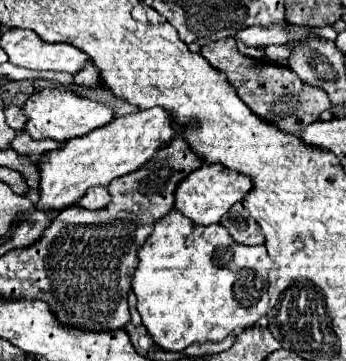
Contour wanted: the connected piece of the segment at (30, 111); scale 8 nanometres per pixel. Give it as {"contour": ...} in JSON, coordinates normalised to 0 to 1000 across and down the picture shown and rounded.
{"contour":[[[182,238],[130,244],[130,249],[113,249],[113,255],[90,260],[61,305],[78,327],[66,366],[95,377],[95,388],[147,382],[147,388],[182,393],[182,388],[199,388],[199,382],[246,377],[263,360],[292,355],[292,349],[315,343],[315,332],[327,332],[327,310],[321,310],[315,294],[269,283],[257,271],[228,271],[211,249],[182,244]]]}

